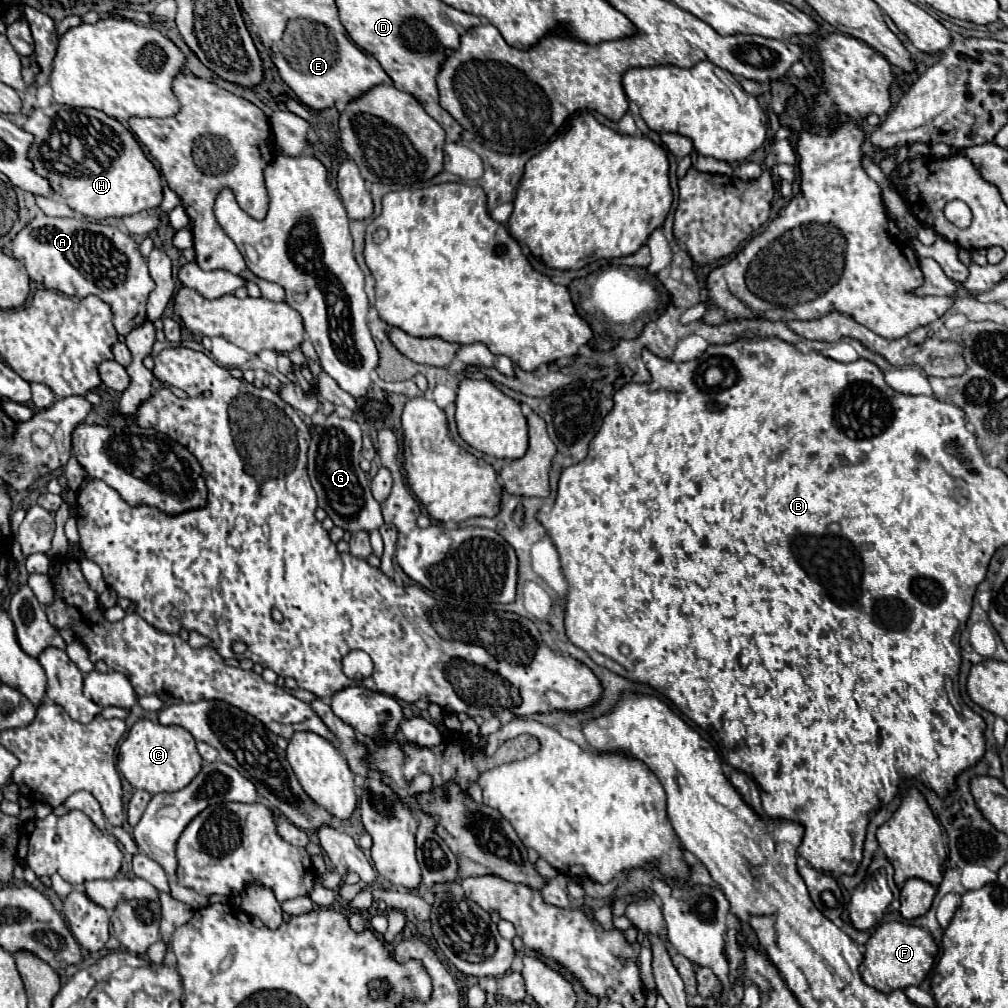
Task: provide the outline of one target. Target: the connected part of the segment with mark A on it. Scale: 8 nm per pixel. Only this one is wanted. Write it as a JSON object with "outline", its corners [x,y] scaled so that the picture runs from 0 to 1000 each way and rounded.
{"outline":[[[39,209],[37,215],[15,233],[11,249],[13,255],[23,261],[29,277],[45,287],[78,297],[96,293],[108,301],[116,330],[126,332],[144,318],[144,301],[154,283],[148,275],[146,259],[138,251],[138,243],[116,225],[80,217],[57,217]]]}

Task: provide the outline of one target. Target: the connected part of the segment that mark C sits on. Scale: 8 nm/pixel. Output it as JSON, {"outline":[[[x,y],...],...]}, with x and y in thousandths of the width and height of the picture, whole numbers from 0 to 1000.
{"outline":[[[148,713],[136,715],[126,733],[118,741],[118,755],[116,763],[122,767],[122,771],[134,781],[154,787],[172,787],[188,779],[191,771],[199,765],[201,753],[193,741],[193,733],[186,723],[180,723],[178,719],[160,719],[152,717]]]}

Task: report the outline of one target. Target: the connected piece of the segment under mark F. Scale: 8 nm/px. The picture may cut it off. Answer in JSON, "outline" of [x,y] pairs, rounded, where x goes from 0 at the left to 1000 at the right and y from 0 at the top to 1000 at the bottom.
{"outline":[[[892,914],[872,918],[858,939],[860,943],[854,955],[854,969],[862,979],[874,985],[884,985],[888,981],[898,981],[902,977],[914,977],[920,965],[924,963],[928,947],[932,943],[922,924]]]}

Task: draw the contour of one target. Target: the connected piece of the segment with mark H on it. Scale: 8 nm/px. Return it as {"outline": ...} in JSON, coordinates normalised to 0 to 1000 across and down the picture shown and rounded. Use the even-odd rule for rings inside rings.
{"outline":[[[55,102],[49,108],[37,108],[37,112],[31,112],[27,122],[23,124],[25,130],[35,134],[35,140],[31,144],[29,156],[35,164],[35,170],[43,176],[49,176],[53,188],[64,195],[70,207],[78,209],[80,213],[86,215],[124,215],[124,213],[134,213],[144,207],[154,207],[160,203],[162,191],[160,191],[160,174],[154,168],[154,164],[146,158],[142,152],[140,144],[136,142],[134,134],[122,126],[116,118],[104,114],[102,110],[96,108],[70,108],[66,104]],[[68,124],[78,124],[74,130],[68,128]],[[80,140],[82,152],[72,150],[72,144]]]}

